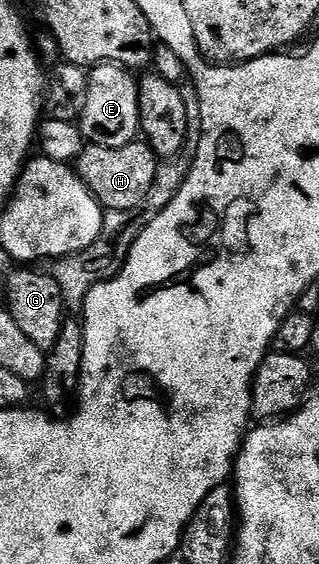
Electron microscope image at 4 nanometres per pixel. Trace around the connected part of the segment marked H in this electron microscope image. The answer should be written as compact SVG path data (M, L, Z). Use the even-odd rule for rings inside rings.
M135 142L119 148L87 143L78 155L76 171L78 177L90 187L91 194L98 199L103 209L131 212L134 208L141 208L148 198L148 190L152 190L156 182L159 163L159 156L145 142Z

